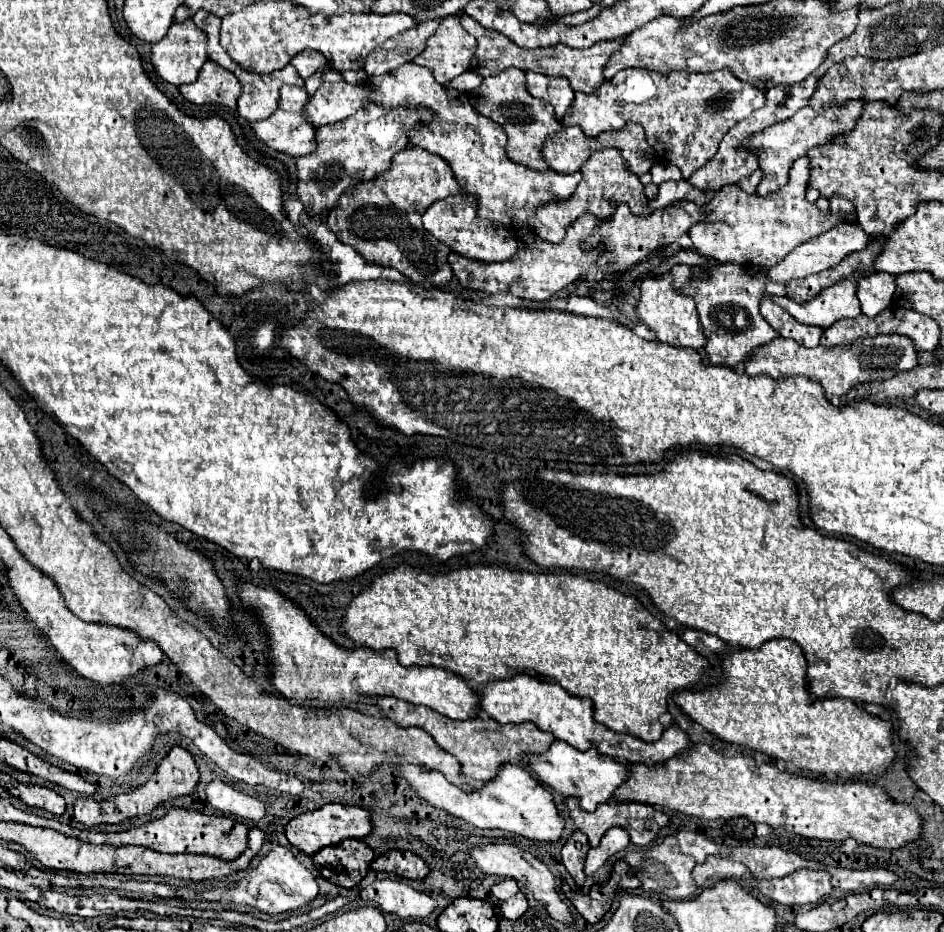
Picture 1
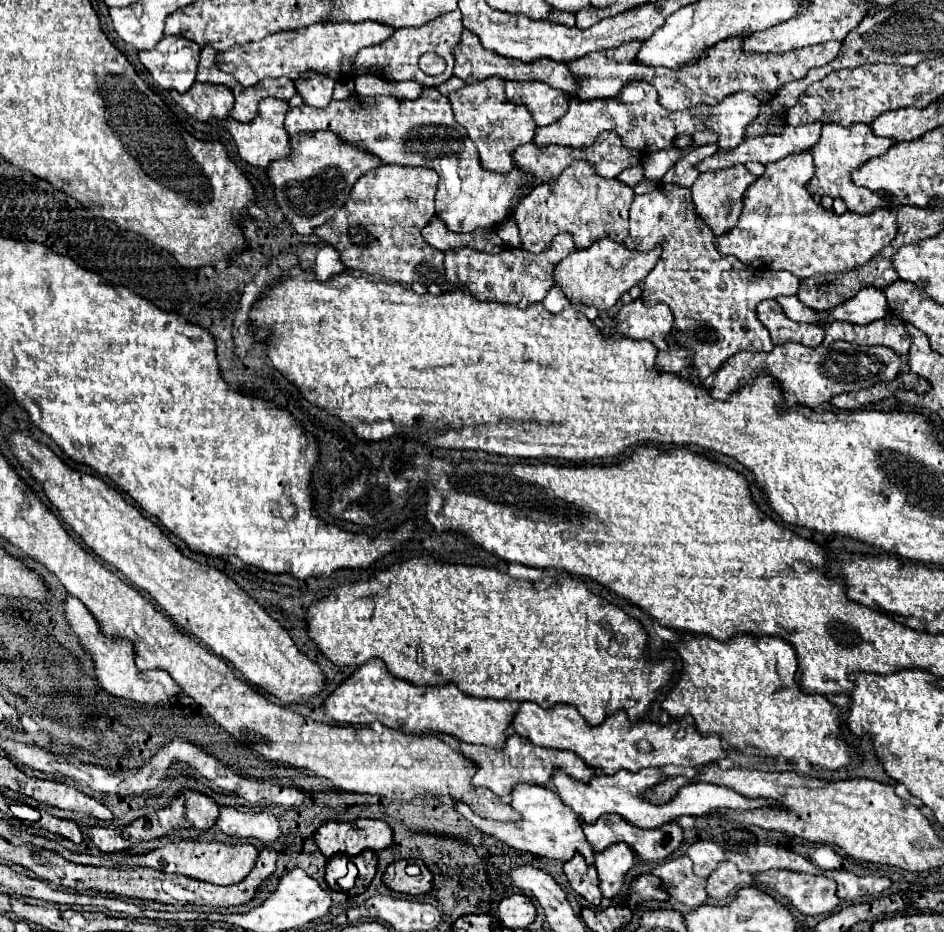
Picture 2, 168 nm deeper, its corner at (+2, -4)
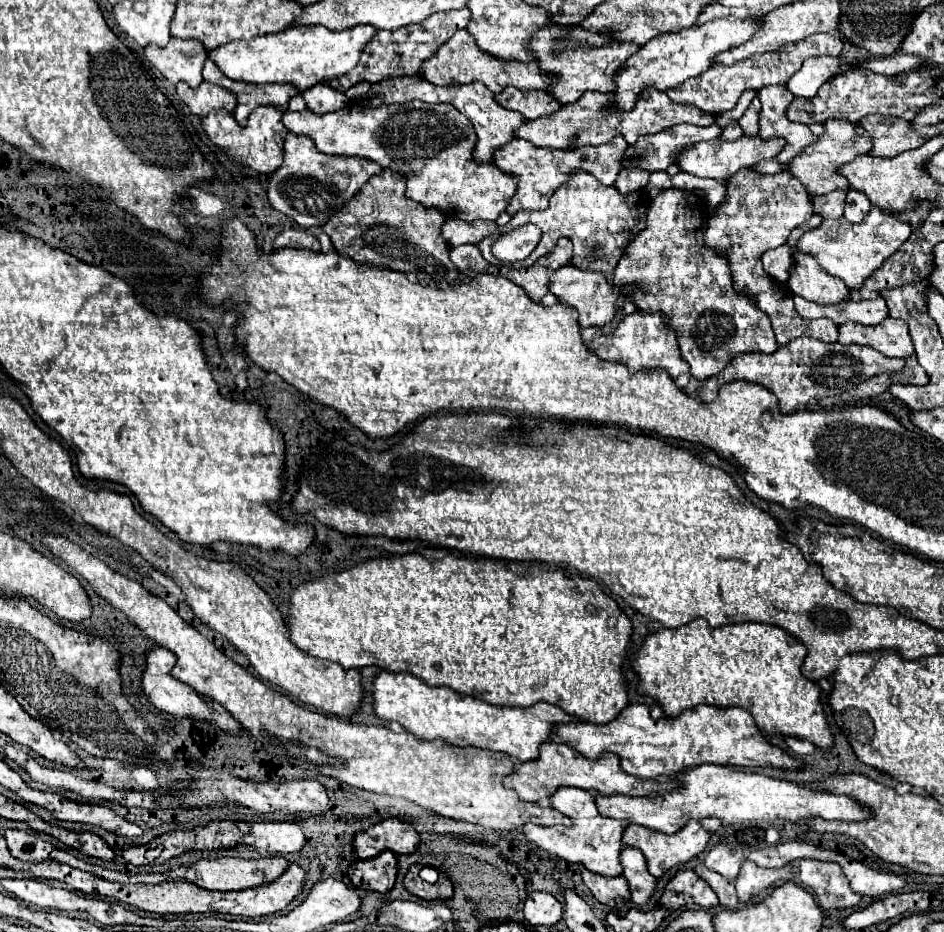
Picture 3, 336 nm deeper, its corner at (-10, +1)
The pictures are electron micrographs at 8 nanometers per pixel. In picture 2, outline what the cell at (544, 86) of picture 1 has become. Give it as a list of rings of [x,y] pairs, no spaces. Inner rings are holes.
[[[505,82],[505,96],[513,104],[523,104],[531,112],[531,118],[537,126],[549,126],[557,122],[569,104],[567,94],[553,90],[541,82]]]

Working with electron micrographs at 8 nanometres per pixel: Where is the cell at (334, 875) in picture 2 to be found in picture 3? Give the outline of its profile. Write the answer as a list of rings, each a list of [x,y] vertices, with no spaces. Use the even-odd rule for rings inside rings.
[[[381,851],[373,859],[357,859],[349,865],[347,875],[357,889],[387,893],[395,883],[397,857],[391,851]]]

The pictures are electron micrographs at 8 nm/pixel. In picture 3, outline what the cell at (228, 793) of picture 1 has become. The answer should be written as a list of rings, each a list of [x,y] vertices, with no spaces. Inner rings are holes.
[[[257,821],[257,823],[251,823],[251,831],[247,835],[243,835],[243,843],[255,847],[265,857],[287,855],[287,853],[295,853],[303,847],[305,835],[295,821]]]

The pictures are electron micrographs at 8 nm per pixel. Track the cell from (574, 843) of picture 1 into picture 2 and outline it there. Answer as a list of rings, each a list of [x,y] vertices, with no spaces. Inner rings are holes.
[[[577,854],[569,862],[565,862],[565,876],[571,882],[571,888],[581,894],[589,904],[599,906],[603,900],[603,894],[599,890],[599,878],[595,872],[595,866],[587,866],[583,856]]]

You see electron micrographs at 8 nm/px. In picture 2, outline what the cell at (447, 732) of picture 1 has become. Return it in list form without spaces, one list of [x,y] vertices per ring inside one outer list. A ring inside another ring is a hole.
[[[513,734],[509,740],[507,740],[507,746],[503,752],[497,752],[495,748],[485,748],[485,746],[471,746],[471,744],[461,744],[461,742],[455,742],[457,748],[461,748],[461,752],[473,760],[479,770],[477,774],[473,776],[473,784],[475,786],[485,786],[489,788],[491,792],[495,792],[497,796],[507,796],[511,794],[511,790],[517,786],[517,784],[539,784],[543,786],[545,782],[551,780],[553,772],[555,770],[563,770],[567,772],[571,778],[579,780],[579,782],[585,782],[589,784],[589,780],[597,774],[595,768],[589,768],[581,758],[577,758],[573,752],[565,752],[565,750],[553,750],[553,748],[539,748],[539,746],[533,746],[529,742],[529,738],[521,738],[517,734]]]

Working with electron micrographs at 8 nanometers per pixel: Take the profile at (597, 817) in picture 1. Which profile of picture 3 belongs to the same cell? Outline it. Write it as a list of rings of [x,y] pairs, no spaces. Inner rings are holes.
[[[689,821],[685,827],[681,827],[681,831],[673,833],[673,835],[665,835],[665,833],[657,833],[653,829],[647,829],[647,827],[637,827],[635,823],[629,823],[623,831],[623,845],[629,845],[629,847],[637,847],[643,851],[645,859],[647,859],[647,865],[649,865],[649,873],[653,877],[661,877],[665,871],[669,871],[673,865],[679,865],[679,863],[687,863],[689,859],[693,859],[695,855],[699,855],[705,845],[709,841],[709,833],[701,827],[699,821]]]

